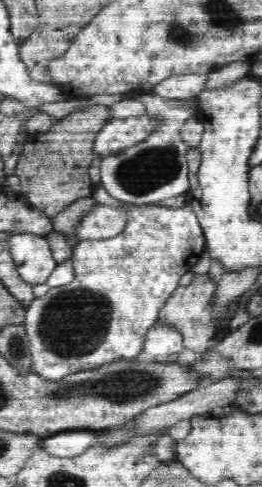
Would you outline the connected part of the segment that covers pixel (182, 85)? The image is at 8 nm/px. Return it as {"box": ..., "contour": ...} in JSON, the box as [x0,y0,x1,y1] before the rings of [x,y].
{"box":[152,73,208,101],"contour":[[[189,73],[167,77],[166,80],[153,87],[152,93],[161,98],[175,101],[184,101],[185,99],[191,99],[191,97],[197,98],[204,90],[207,76],[208,74]]]}

